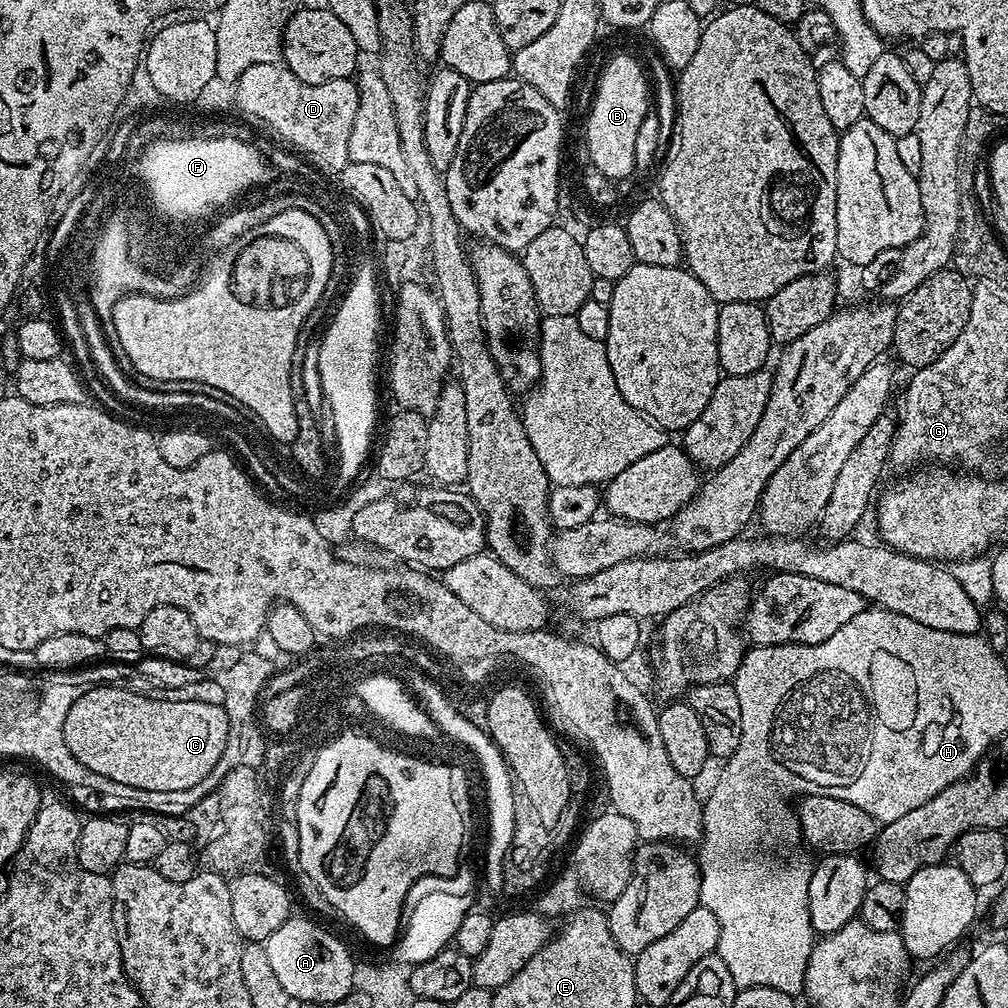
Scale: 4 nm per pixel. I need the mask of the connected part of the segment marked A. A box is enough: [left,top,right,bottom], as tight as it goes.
[263,919,354,1006]

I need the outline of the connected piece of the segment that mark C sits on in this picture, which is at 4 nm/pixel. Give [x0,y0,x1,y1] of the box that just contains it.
[64,687,228,790]

